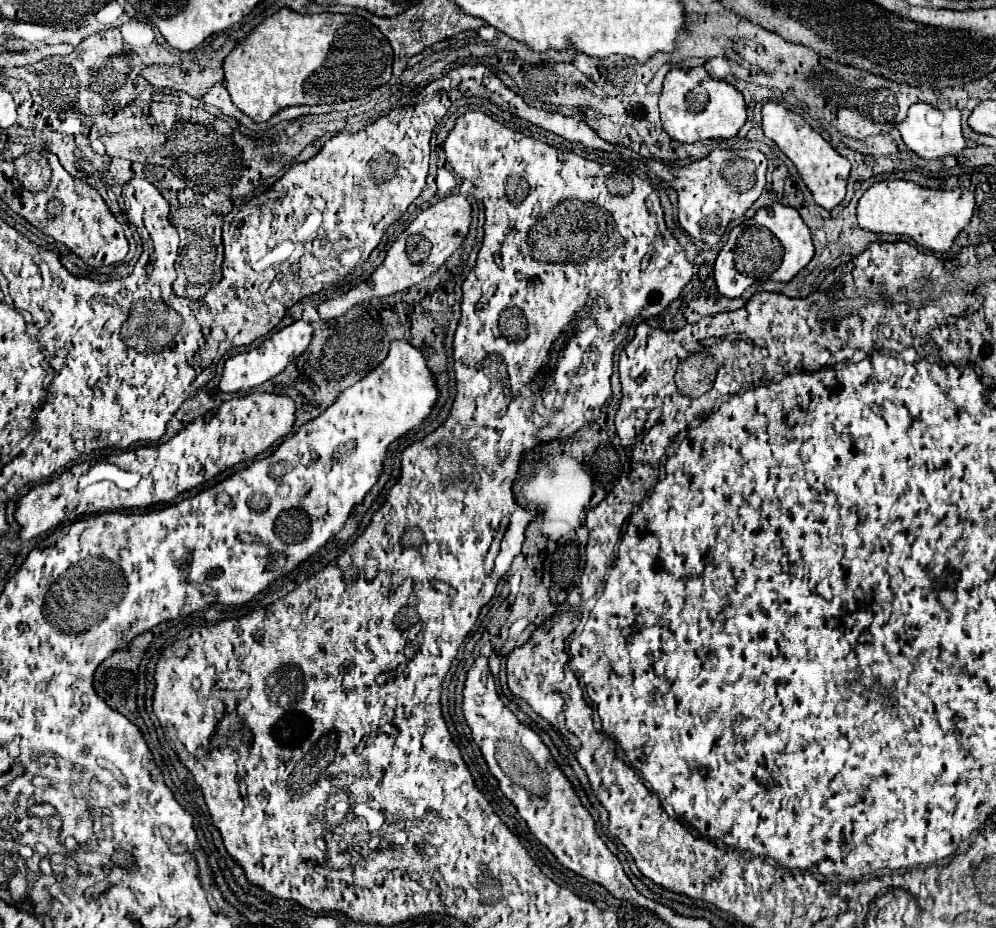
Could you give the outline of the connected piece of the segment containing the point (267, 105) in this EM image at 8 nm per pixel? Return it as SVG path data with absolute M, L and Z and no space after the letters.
M281 8L277 14L265 18L225 60L225 86L231 102L251 120L267 122L273 114L289 106L335 104L363 98L391 80L393 50L387 34L375 26L375 18L373 14L371 22L371 14L365 10L355 10L355 14L297 14L291 8Z

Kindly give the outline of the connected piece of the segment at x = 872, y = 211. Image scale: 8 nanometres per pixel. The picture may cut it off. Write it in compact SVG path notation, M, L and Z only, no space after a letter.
M909 180L877 182L861 196L857 204L857 222L863 230L879 234L897 234L915 240L919 246L933 252L947 252L955 236L967 226L973 216L975 198L967 188L933 190Z

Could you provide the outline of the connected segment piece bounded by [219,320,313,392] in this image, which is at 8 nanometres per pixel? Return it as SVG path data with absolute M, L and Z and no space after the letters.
M297 320L297 322L281 328L279 332L271 334L259 348L253 348L249 352L243 352L243 354L237 354L237 356L229 358L225 362L223 378L221 378L221 384L219 384L221 392L247 392L247 390L271 380L271 378L275 378L295 358L299 358L299 354L303 354L309 348L311 334L313 334L311 324L307 324L303 320Z

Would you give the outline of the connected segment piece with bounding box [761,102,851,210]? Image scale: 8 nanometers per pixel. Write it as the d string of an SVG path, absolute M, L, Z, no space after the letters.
M767 102L763 106L761 116L763 116L765 136L769 140L773 140L779 146L779 150L795 164L803 182L811 190L815 204L819 204L825 210L833 210L845 198L845 186L847 186L847 178L849 178L849 170L851 170L849 160L845 160L841 154L837 154L833 150L833 146L827 140L823 140L801 116L785 110L783 106Z

